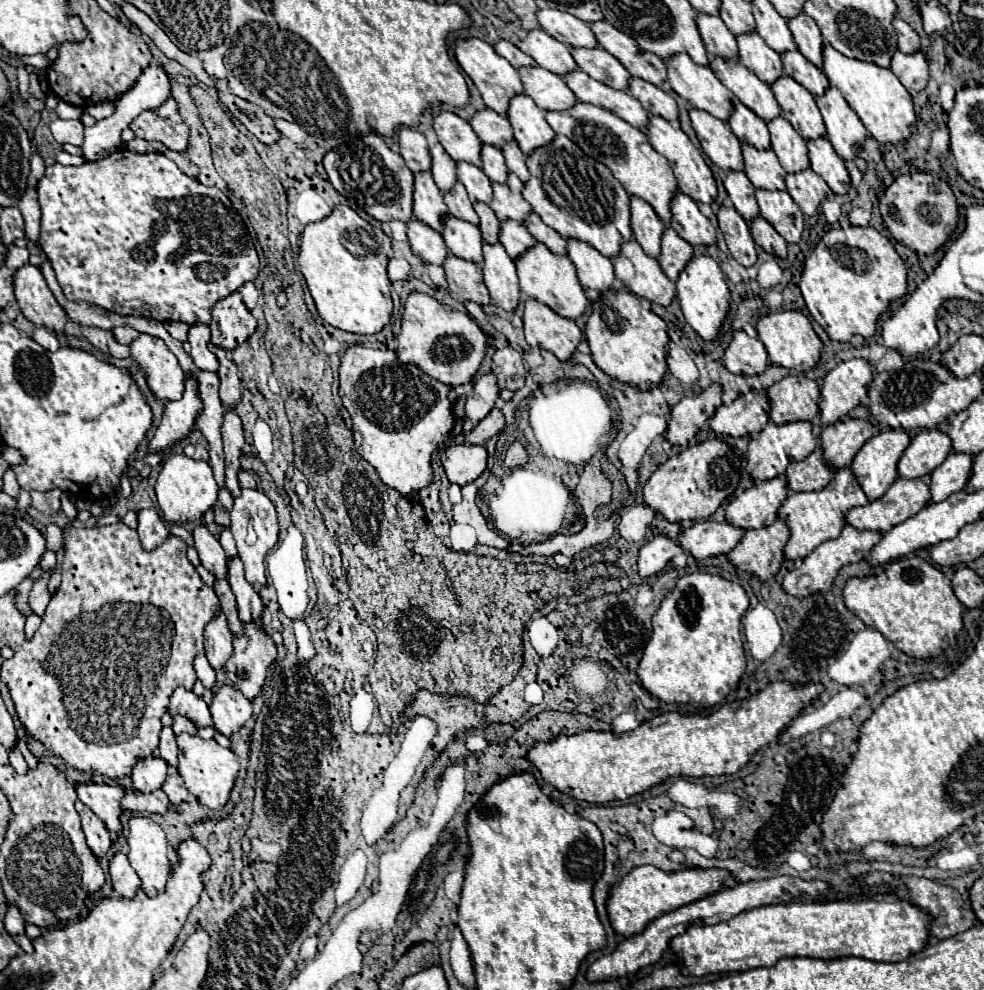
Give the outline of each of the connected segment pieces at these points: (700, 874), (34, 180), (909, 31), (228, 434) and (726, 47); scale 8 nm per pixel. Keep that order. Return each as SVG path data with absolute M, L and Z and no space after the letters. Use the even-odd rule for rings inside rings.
M652 865L634 867L634 871L630 871L626 879L614 885L610 891L608 915L610 915L612 927L618 935L624 935L624 937L634 935L642 931L642 927L646 927L646 923L650 923L658 915L724 889L726 879L730 879L730 873L720 869L680 869L674 873L664 873Z
M36 153L36 155L32 155L32 159L30 159L30 175L28 175L28 187L30 189L34 189L34 185L38 185L38 181L44 177L44 161L42 161L42 157Z
M894 19L894 29L898 33L898 49L906 55L912 55L916 51L920 51L920 35L902 19Z
M226 411L224 423L222 423L222 439L224 439L224 453L226 453L226 489L232 493L232 497L240 495L238 485L238 471L240 471L240 455L244 445L244 431L242 421L234 411Z
M698 15L698 29L704 39L706 51L710 57L722 57L722 59L738 59L738 45L736 37L728 31L728 27L722 23L720 17L712 15Z

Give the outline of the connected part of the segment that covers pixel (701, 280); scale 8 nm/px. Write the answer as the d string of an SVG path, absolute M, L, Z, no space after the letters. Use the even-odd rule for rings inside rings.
M696 255L680 273L676 281L676 291L678 291L678 301L680 301L680 307L688 325L704 341L714 341L730 311L730 291L726 285L726 277L720 271L720 265L706 255Z

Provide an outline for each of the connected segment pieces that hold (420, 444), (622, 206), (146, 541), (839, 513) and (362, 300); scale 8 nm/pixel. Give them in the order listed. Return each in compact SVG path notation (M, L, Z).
M354 345L346 349L342 355L340 363L340 399L346 411L352 417L352 433L354 441L358 447L358 453L364 461L368 461L380 475L380 479L396 489L400 495L408 497L414 491L420 491L422 487L428 487L432 483L432 467L430 467L430 455L442 443L452 425L454 425L454 415L452 415L452 403L448 401L450 387L444 383L438 383L436 379L430 379L424 371L420 371L414 365L400 363L396 353L386 349L368 349L362 345Z
M558 135L550 145L528 155L526 163L532 177L524 185L524 199L540 219L564 239L584 241L608 259L620 253L622 241L632 239L628 193L614 175L610 175L608 167L590 159L576 143Z
M156 509L138 511L138 529L136 531L138 531L144 551L156 549L170 535L166 523L162 523L162 519L158 519Z
M850 469L838 471L832 481L822 491L810 491L810 493L790 493L784 503L778 509L778 517L786 523L790 529L790 539L784 547L784 561L796 561L810 555L820 543L836 539L840 535L840 529L844 529L844 515L852 507L870 503L864 495L864 491L858 487L854 473Z
M340 205L326 219L306 225L302 231L298 265L318 315L342 331L378 333L392 315L390 281L386 277L388 255L390 239L386 233L366 223L348 205Z

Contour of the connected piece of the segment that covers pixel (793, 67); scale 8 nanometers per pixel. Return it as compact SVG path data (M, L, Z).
M800 51L782 53L782 63L784 63L784 71L802 87L806 87L814 97L824 95L824 91L828 89L826 75L818 67L814 67Z

